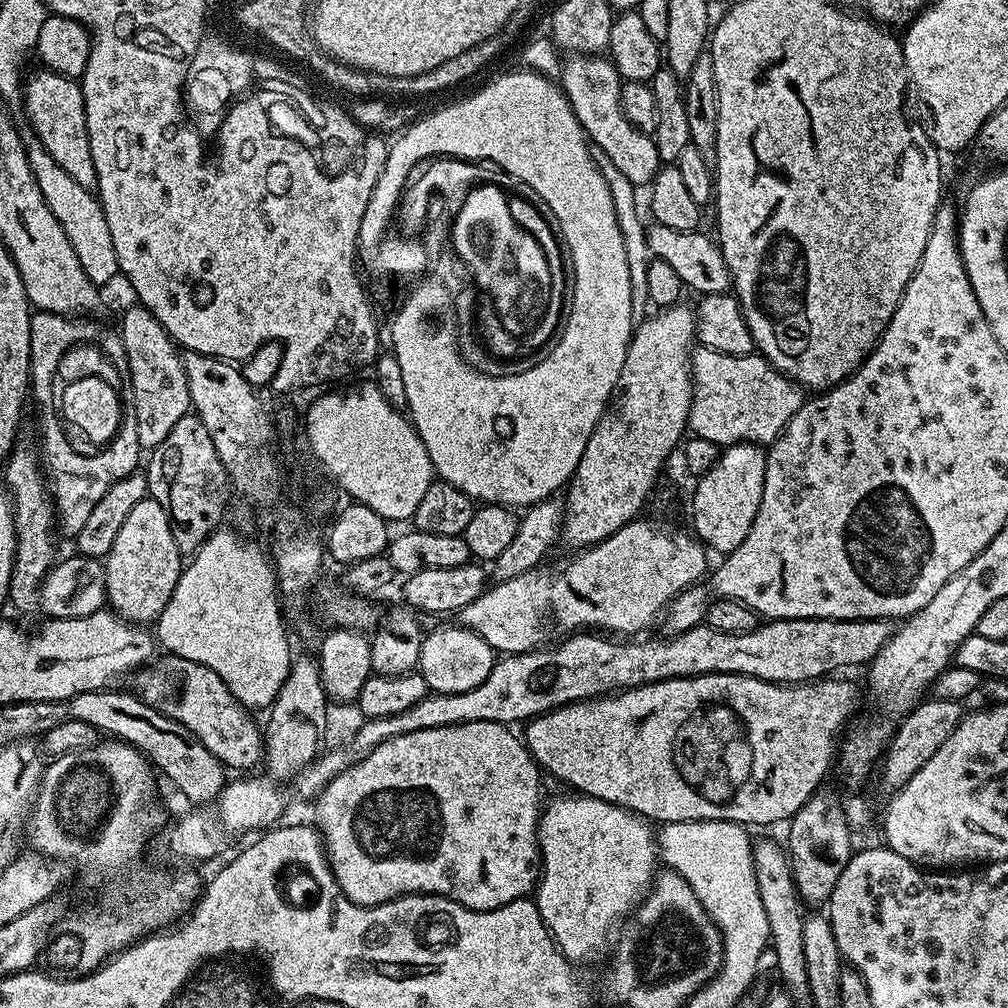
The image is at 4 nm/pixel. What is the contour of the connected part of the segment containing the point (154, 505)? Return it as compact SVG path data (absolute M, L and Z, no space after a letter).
M143 500L130 510L103 565L107 603L116 615L129 624L148 626L158 619L162 610L166 610L166 602L170 602L170 594L174 594L174 586L178 586L182 557L178 546L174 546L174 534L166 510L162 510L156 500Z

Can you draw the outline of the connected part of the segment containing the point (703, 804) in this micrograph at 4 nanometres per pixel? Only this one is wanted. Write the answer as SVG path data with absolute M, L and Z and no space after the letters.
M710 674L709 676L687 676L686 678L678 678L677 680L659 680L653 684L644 684L640 688L629 688L621 690L615 694L609 694L603 698L593 698L590 700L581 700L575 704L566 704L563 708L553 708L552 711L544 713L543 716L537 716L527 721L525 732L522 732L522 739L528 745L528 753L532 755L532 759L545 773L548 772L552 776L557 776L564 784L569 784L569 789L575 790L577 793L593 796L595 800L602 802L610 802L617 804L619 808L626 808L629 812L636 813L637 816L643 816L649 822L655 822L657 825L673 824L674 822L686 822L687 820L733 820L736 824L745 826L753 826L752 824L772 824L775 820L791 821L793 814L814 795L821 787L820 784L824 780L824 775L831 769L834 764L834 757L838 752L838 737L841 735L842 729L849 723L848 719L856 712L856 688L848 680L836 680L840 678L821 678L815 682L805 682L803 684L772 684L768 680L759 680L753 676L739 676L738 674Z

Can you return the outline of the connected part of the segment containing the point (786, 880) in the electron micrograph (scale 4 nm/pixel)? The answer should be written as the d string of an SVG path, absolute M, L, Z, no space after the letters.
M757 839L752 846L754 874L758 882L758 894L762 898L762 906L766 910L766 922L772 931L770 937L771 951L776 951L776 968L780 971L780 980L789 996L797 1002L807 1001L808 971L806 970L806 954L802 942L803 913L796 884L792 881L792 865L788 853L772 840Z

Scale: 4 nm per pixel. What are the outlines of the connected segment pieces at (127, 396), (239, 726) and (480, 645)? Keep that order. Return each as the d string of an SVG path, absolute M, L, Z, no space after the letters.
M39 310L33 311L30 318L30 366L28 367L30 396L31 399L36 399L36 404L40 407L40 424L44 427L40 444L38 440L38 452L42 457L46 483L52 494L59 535L68 538L75 538L82 530L82 526L86 526L94 506L98 506L98 501L106 495L106 490L110 490L112 484L121 480L121 473L128 469L139 469L142 464L142 456L140 460L142 449L138 442L138 414L134 410L134 390L128 386L130 385L128 358L123 354L117 355L114 360L120 384L124 385L119 389L121 422L116 436L99 450L79 452L64 433L66 428L58 415L59 360L71 348L93 339L91 326L84 323L88 322Z
M166 654L161 658L149 663L139 673L140 699L154 710L166 714L166 718L174 718L174 722L186 726L186 730L190 730L190 734L194 734L194 738L198 738L198 742L202 742L202 746L214 754L214 758L224 763L225 769L252 768L256 763L259 765L264 758L261 725L256 725L252 717L255 715L239 704L234 694L230 694L226 682L222 682L222 678L218 678L210 666L202 666L175 654Z
M437 626L423 637L418 671L433 693L462 694L466 690L474 690L474 686L478 686L478 682L486 682L493 663L494 653L492 647L469 628L459 626L443 628L443 626Z

